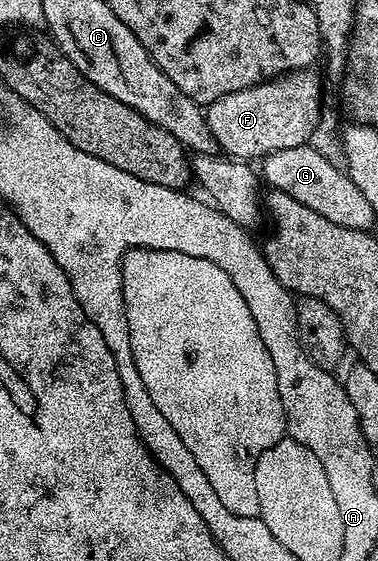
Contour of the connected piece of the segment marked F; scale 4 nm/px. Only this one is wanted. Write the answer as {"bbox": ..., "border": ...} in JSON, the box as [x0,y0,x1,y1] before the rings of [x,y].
{"bbox":[204,68,322,160],"border":[[[310,68],[294,70],[291,74],[281,74],[280,77],[272,78],[268,82],[240,88],[240,92],[228,92],[228,96],[220,96],[220,100],[209,103],[204,113],[208,128],[212,128],[214,146],[223,155],[235,160],[261,160],[284,148],[307,145],[313,139],[310,137],[322,118],[322,82],[314,72]]]}

